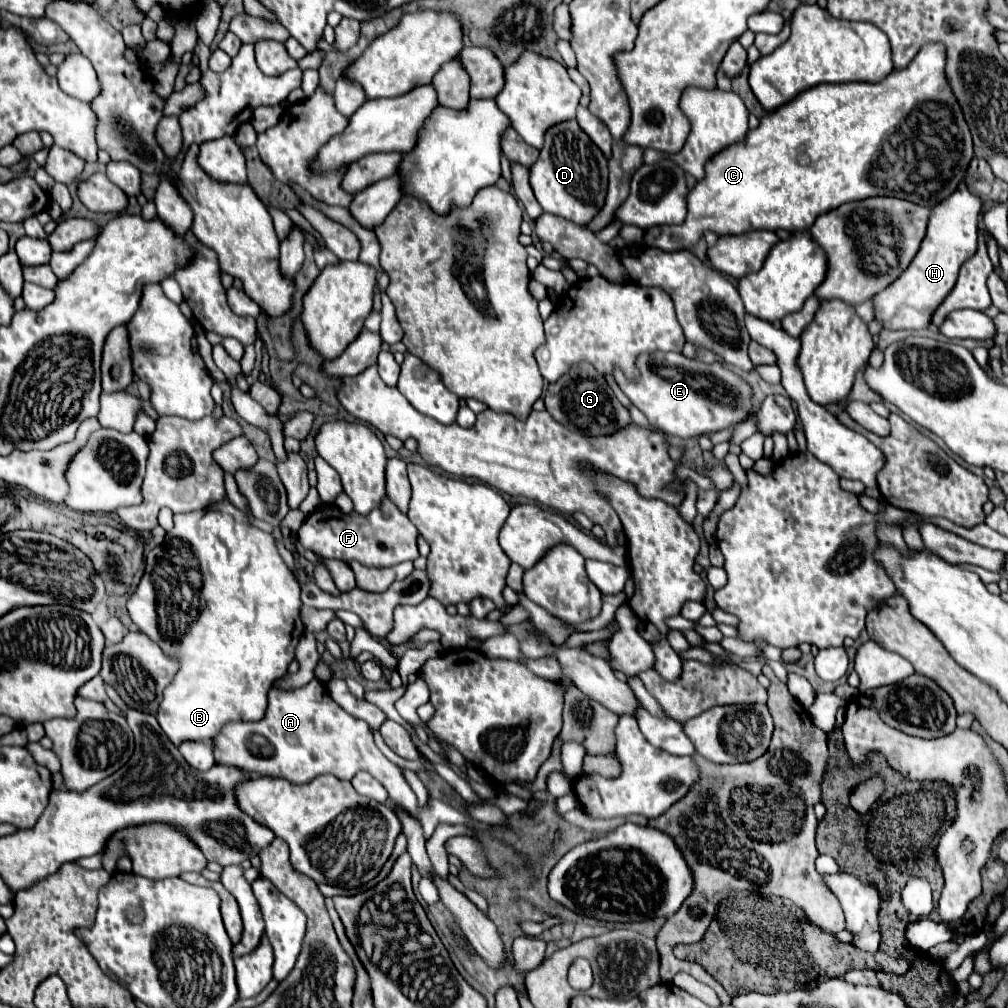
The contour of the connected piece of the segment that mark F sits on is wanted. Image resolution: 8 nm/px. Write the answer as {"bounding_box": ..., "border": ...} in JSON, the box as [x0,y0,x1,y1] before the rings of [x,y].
{"bounding_box":[298,498,420,566],"border":[[[388,498],[368,516],[360,516],[356,512],[346,516],[334,504],[322,504],[304,520],[302,528],[298,530],[298,542],[304,548],[318,552],[324,558],[342,562],[356,560],[362,566],[396,566],[406,560],[414,562],[420,556],[416,536],[416,526]]]}

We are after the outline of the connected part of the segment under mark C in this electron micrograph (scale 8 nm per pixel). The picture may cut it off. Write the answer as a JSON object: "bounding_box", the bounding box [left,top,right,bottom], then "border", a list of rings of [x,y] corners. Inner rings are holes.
{"bounding_box":[644,42,974,252],"border":[[[934,42],[934,44],[924,44],[920,48],[920,52],[916,54],[916,58],[904,68],[904,70],[894,70],[890,72],[882,82],[878,84],[868,84],[868,82],[846,82],[846,84],[820,84],[816,88],[810,88],[808,92],[800,92],[800,96],[796,96],[796,100],[790,100],[788,104],[776,108],[776,112],[768,112],[762,120],[760,126],[756,130],[750,130],[746,136],[746,142],[728,146],[726,150],[722,150],[720,154],[716,154],[716,158],[712,158],[706,164],[706,178],[699,181],[687,196],[687,215],[684,222],[680,225],[656,226],[646,230],[646,238],[644,244],[646,246],[654,246],[666,252],[674,252],[674,250],[684,250],[692,244],[698,242],[698,238],[706,232],[706,230],[724,236],[724,234],[740,234],[740,232],[748,232],[748,230],[778,230],[784,228],[788,232],[796,232],[796,230],[808,230],[814,220],[824,214],[830,212],[834,208],[838,208],[840,204],[852,202],[852,200],[864,200],[870,196],[896,196],[896,198],[904,198],[904,200],[912,200],[916,204],[938,204],[942,202],[946,196],[950,196],[958,184],[962,182],[966,168],[970,164],[970,160],[974,158],[972,152],[972,134],[970,130],[966,132],[966,120],[962,114],[962,108],[956,100],[956,96],[952,94],[948,80],[946,80],[946,48],[942,42]]]}

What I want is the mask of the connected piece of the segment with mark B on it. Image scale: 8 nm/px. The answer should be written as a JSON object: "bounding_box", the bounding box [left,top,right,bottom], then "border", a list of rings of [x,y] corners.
{"bounding_box":[126,498,304,746],"border":[[[224,498],[216,506],[210,506],[210,508],[204,508],[204,510],[196,510],[196,512],[188,512],[188,514],[174,514],[174,528],[166,534],[162,546],[158,546],[152,552],[148,552],[144,576],[142,576],[140,584],[136,586],[134,594],[126,602],[128,614],[130,614],[132,622],[140,628],[140,632],[144,632],[160,648],[164,648],[164,652],[180,658],[182,666],[180,666],[178,674],[174,676],[174,680],[170,682],[170,686],[164,690],[164,700],[162,700],[160,710],[156,714],[162,730],[166,732],[166,736],[170,738],[170,742],[174,746],[180,746],[186,740],[196,740],[196,742],[210,740],[228,722],[238,722],[238,720],[256,722],[256,720],[264,718],[266,694],[268,694],[270,686],[278,678],[282,678],[284,672],[288,672],[288,666],[294,660],[296,644],[300,642],[300,636],[304,634],[304,626],[300,622],[300,606],[302,606],[302,602],[300,602],[300,584],[294,580],[294,576],[288,572],[284,560],[280,558],[278,548],[274,544],[274,536],[264,532],[264,530],[260,530],[260,528],[256,528],[256,526],[252,526],[250,518],[246,516],[246,512],[238,510],[236,506],[232,506]]]}

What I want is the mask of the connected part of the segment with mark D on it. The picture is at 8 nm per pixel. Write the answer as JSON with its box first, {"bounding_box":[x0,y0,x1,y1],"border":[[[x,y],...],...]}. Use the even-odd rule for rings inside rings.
{"bounding_box":[530,120,608,224],"border":[[[576,120],[556,124],[546,132],[540,158],[530,168],[530,184],[544,212],[572,220],[574,224],[588,224],[604,206],[608,188],[608,162],[604,154],[588,140]]]}

